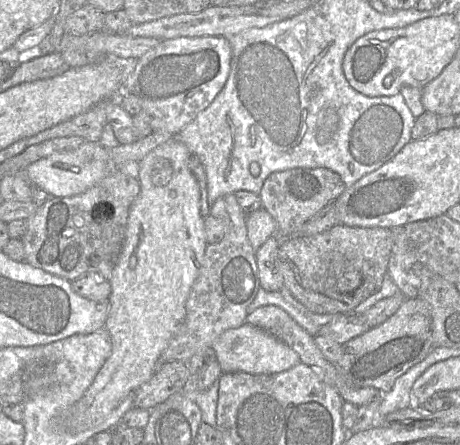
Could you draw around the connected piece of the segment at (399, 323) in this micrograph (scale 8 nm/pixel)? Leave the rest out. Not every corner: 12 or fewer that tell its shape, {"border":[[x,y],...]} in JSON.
{"border":[[406,299],[341,345],[353,389],[387,393],[434,348],[430,306]]}

